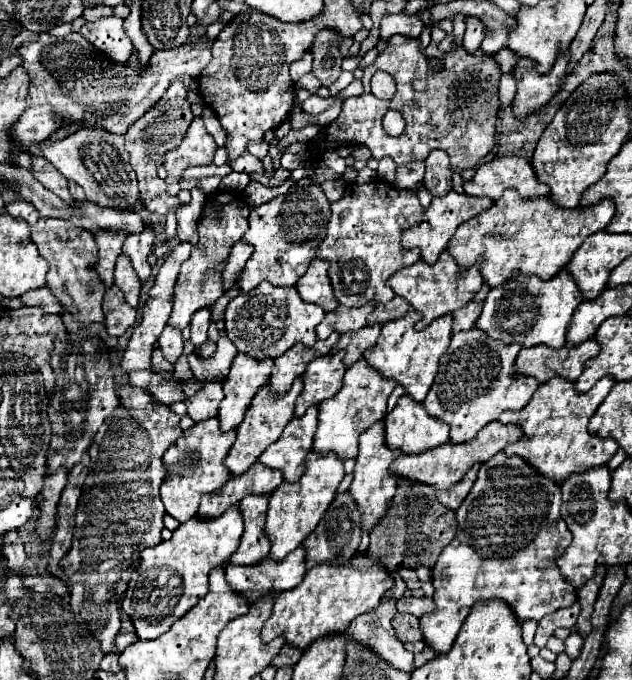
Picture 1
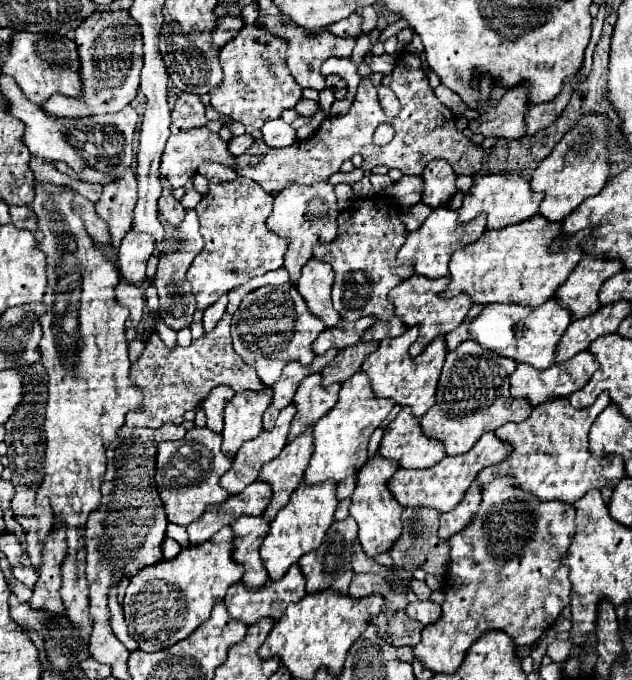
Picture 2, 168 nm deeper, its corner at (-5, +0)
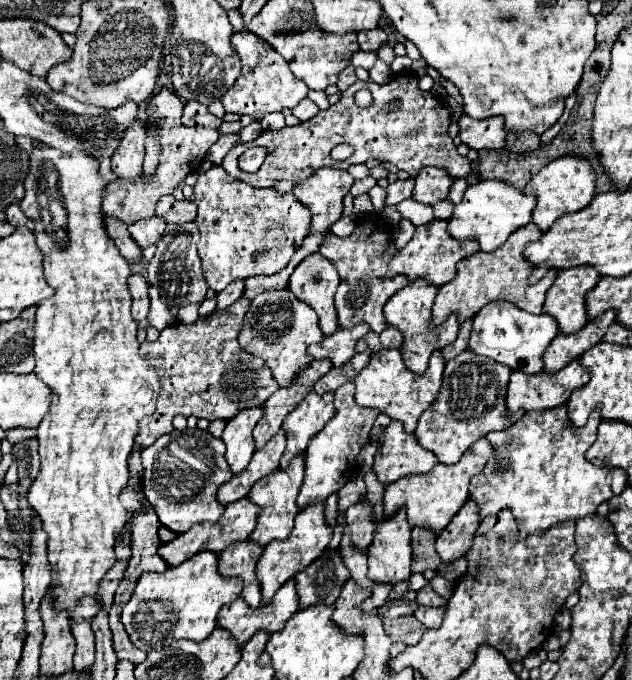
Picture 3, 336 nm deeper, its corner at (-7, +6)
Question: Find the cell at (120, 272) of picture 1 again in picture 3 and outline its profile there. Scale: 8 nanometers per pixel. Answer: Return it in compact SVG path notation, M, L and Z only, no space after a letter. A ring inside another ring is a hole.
M151 217L151 219L141 219L129 225L129 233L133 237L133 241L145 249L149 245L157 245L165 233L167 223L161 217Z

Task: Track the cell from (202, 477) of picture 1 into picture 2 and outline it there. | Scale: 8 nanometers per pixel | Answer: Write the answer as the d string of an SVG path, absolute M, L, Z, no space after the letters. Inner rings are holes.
M191 429L179 441L163 441L157 451L157 471L155 485L165 507L169 523L187 527L199 519L209 505L219 505L227 501L227 491L219 487L219 479L229 471L231 459L221 451L221 435L211 429Z

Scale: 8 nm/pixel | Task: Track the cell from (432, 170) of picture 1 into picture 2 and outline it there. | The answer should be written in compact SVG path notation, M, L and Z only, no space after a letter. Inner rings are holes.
M443 159L431 161L427 165L427 171L423 171L423 199L421 203L437 209L445 207L451 197L457 193L455 187L455 173L451 171L451 165Z

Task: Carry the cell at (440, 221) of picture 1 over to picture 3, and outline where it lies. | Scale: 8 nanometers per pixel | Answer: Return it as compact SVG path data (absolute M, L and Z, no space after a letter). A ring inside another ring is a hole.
M433 219L433 221L417 227L413 239L401 251L397 251L393 255L393 259L389 263L387 277L393 277L393 275L401 273L401 275L407 275L411 281L417 279L417 277L423 277L433 285L445 285L455 277L457 261L473 255L475 251L479 251L477 241L473 241L473 239L465 239L465 241L455 239L447 231L447 219Z

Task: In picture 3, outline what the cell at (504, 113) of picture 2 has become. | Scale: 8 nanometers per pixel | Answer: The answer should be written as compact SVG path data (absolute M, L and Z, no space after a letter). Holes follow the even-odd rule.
M463 113L459 119L459 137L471 149L501 149L507 139L505 119L489 117L479 121Z

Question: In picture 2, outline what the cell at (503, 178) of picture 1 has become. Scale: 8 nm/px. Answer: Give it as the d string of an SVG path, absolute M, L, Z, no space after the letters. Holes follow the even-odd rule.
M517 173L511 175L483 175L477 177L473 187L463 199L463 205L459 209L459 223L467 223L475 219L477 215L487 215L487 229L503 229L515 223L521 223L539 211L539 203L543 201L543 193L533 193L529 187L529 181Z

